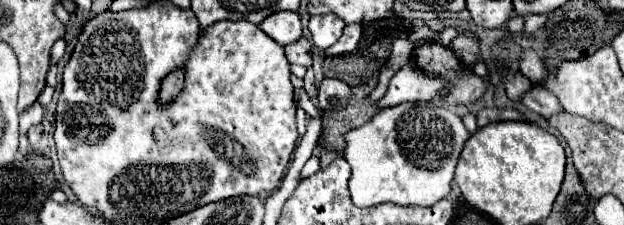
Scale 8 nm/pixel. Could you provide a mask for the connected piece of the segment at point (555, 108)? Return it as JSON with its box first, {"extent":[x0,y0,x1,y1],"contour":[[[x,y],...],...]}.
{"extent":[521,86,559,118],"contour":[[[531,86],[531,90],[527,90],[523,96],[521,96],[521,104],[527,108],[527,110],[533,110],[545,118],[553,116],[559,112],[559,100],[553,92],[541,88],[541,86]]]}

